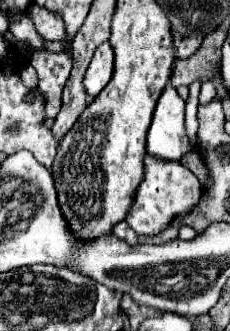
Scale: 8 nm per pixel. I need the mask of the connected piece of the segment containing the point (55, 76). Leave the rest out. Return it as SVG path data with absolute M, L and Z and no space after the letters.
M33 52L33 68L39 76L39 90L45 96L45 112L47 118L55 118L61 108L61 92L71 72L71 54L61 52Z

